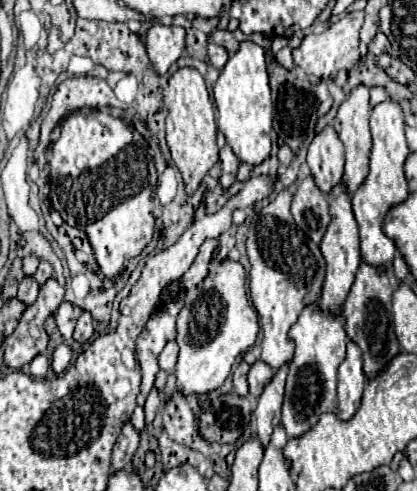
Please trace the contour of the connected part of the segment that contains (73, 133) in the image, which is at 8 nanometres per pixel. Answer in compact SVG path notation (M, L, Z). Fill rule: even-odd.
M98 109L72 112L60 125L60 137L52 145L50 159L50 203L60 213L60 217L80 231L86 227L86 235L94 249L96 261L104 277L114 279L122 275L126 263L132 257L138 257L142 249L152 241L154 233L154 203L152 195L156 191L156 171L148 159L144 147L134 141L132 129L122 123L122 119L102 113Z

